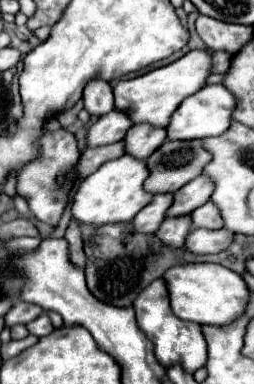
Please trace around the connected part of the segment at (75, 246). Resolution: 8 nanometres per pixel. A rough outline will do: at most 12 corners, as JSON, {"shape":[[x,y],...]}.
{"shape":[[72,220],[66,236],[76,266],[84,266],[80,222]]}

